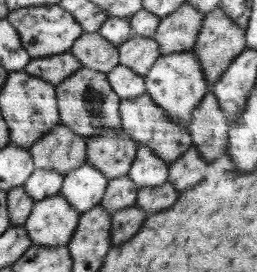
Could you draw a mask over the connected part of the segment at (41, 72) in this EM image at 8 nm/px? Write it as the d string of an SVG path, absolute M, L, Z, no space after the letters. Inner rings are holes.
M68 51L52 57L34 57L28 67L23 70L26 73L33 74L34 77L52 82L56 87L62 81L68 80L81 67L82 65L78 58Z

